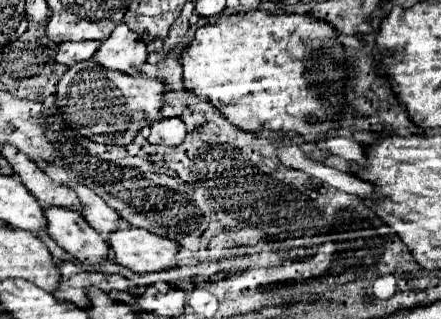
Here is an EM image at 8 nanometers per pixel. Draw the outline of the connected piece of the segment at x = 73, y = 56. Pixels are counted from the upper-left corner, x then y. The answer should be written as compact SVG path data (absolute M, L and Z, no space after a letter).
M80 41L80 43L60 43L58 45L58 53L56 53L56 63L62 63L66 67L72 67L80 61L90 59L96 49L100 47L100 41Z

